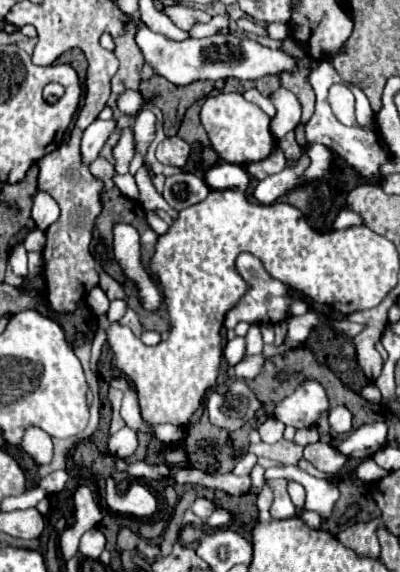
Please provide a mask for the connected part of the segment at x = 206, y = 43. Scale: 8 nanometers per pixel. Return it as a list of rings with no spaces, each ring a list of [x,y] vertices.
[[[138,22],[136,44],[142,50],[146,64],[150,64],[150,68],[156,74],[164,76],[168,82],[176,86],[186,86],[196,80],[226,80],[226,78],[258,80],[266,74],[280,74],[296,68],[296,58],[290,58],[286,52],[272,50],[268,46],[262,46],[256,40],[238,38],[234,34],[228,34],[228,36],[214,34],[200,40],[188,38],[184,42],[172,42],[162,34],[154,34],[148,26]]]

